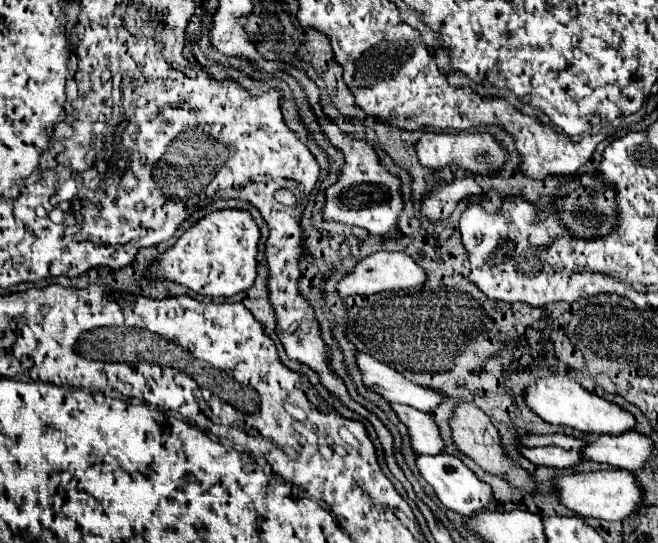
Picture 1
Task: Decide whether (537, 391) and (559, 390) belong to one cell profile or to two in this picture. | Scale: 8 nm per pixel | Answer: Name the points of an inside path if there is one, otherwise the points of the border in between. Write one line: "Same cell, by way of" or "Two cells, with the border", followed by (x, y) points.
Same cell, by way of (548, 393)

